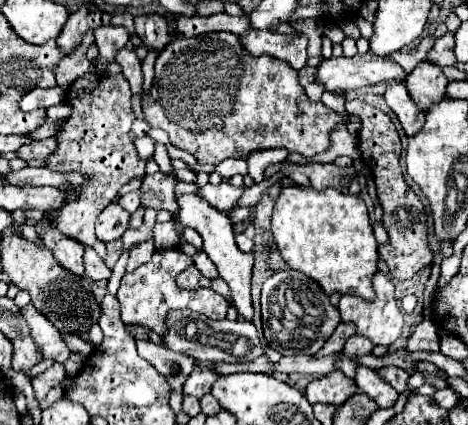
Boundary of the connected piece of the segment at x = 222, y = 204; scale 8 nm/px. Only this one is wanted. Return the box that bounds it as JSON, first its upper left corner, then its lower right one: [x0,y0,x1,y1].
[200,180,248,212]

